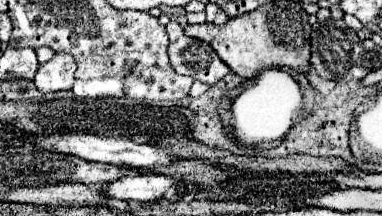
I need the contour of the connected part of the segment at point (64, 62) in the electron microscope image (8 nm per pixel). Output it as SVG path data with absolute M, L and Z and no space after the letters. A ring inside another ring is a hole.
M55 54L49 62L39 64L39 70L33 80L35 86L41 92L53 92L53 90L69 90L73 86L73 74L75 74L75 58L71 54Z

